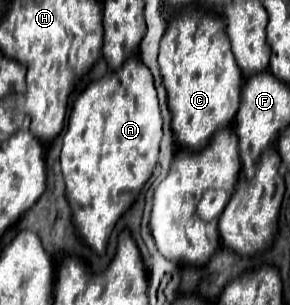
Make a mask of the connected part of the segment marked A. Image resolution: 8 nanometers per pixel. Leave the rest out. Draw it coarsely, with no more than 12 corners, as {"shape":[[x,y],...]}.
{"shape":[[137,54],[73,100],[61,170],[105,252],[151,176],[161,110]]}

